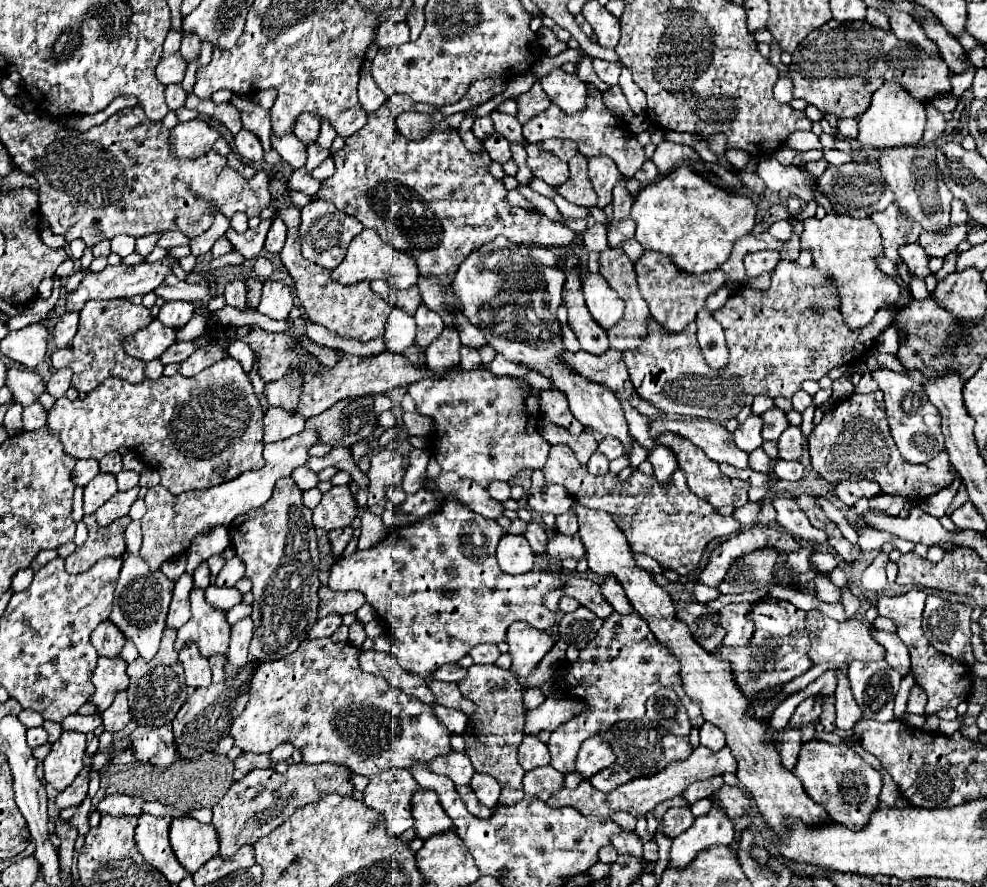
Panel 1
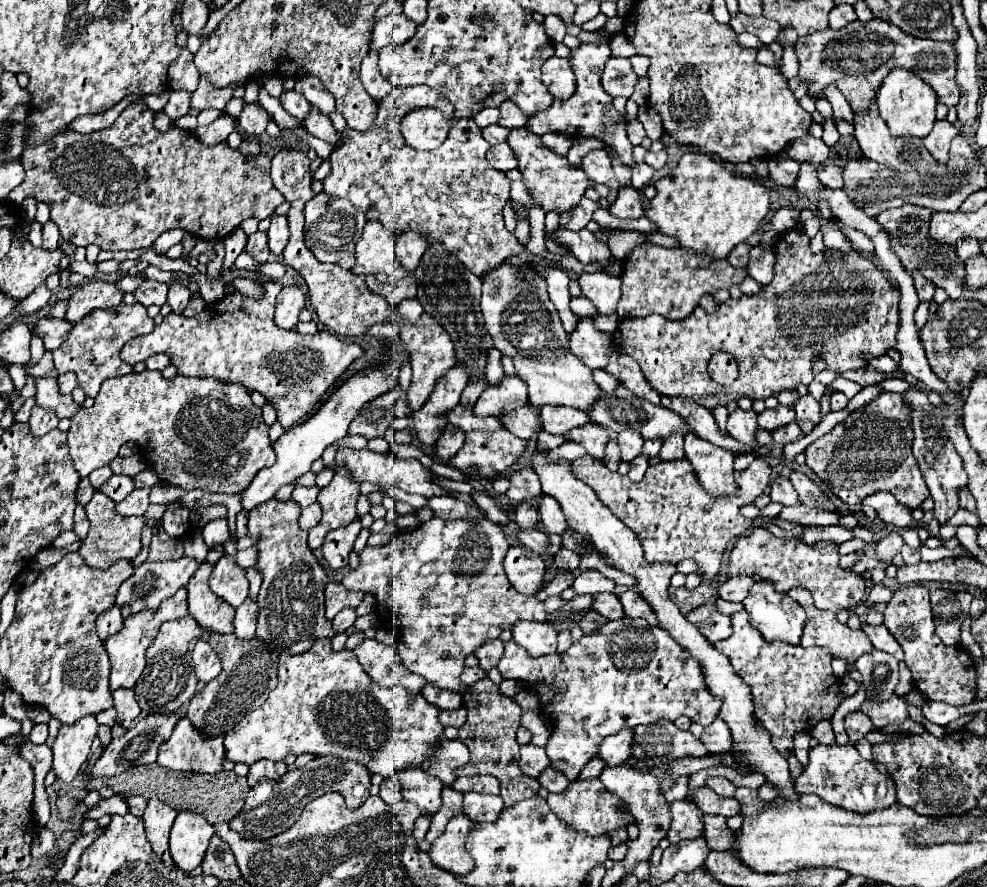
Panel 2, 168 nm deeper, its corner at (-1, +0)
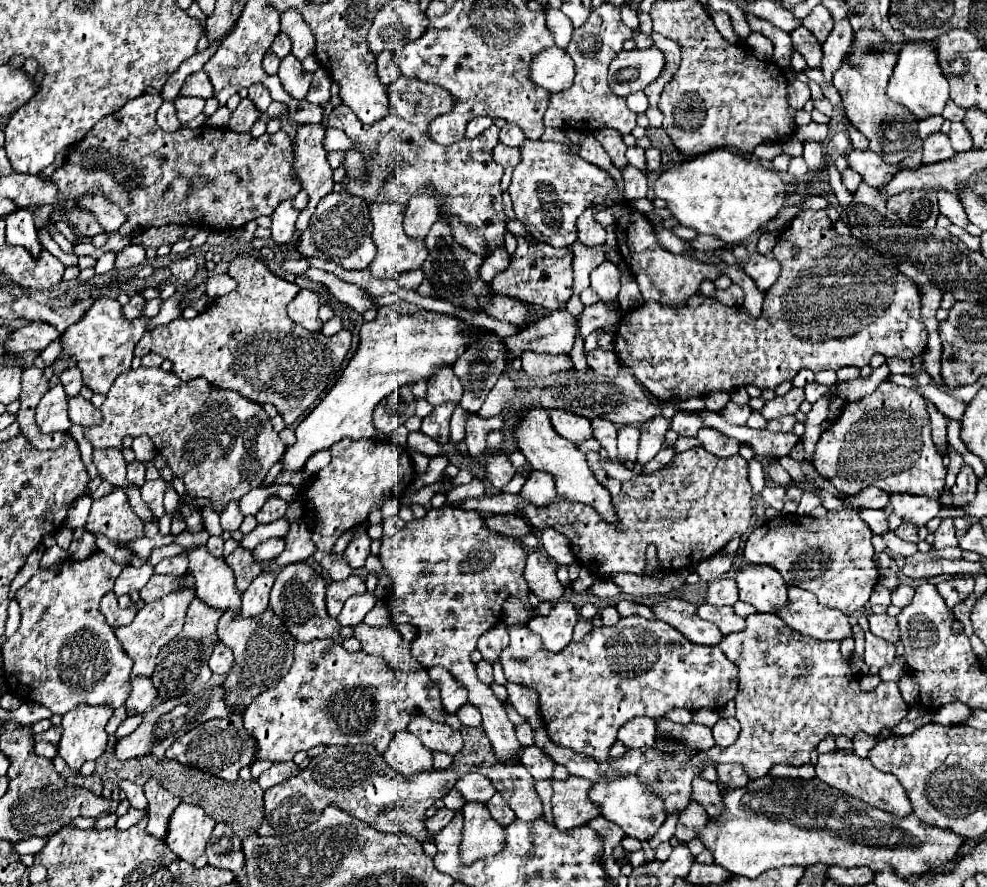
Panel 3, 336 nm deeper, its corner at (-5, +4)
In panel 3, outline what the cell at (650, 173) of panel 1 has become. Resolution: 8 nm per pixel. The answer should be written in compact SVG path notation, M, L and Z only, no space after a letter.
M638 145L628 147L626 157L628 157L628 163L630 163L630 165L634 165L634 167L638 167L638 169L642 169L642 171L646 169L646 163L644 163L644 149L642 149L642 147L638 147Z

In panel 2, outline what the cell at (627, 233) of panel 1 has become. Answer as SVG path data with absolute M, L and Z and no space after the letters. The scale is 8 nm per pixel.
M620 187L618 199L610 205L610 213L618 219L638 219L644 213L642 195L634 187Z

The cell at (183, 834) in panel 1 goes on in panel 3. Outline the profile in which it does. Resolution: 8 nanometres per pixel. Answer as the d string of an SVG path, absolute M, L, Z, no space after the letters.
M180 803L170 817L164 841L182 861L194 863L200 855L204 855L204 847L214 825L216 821L208 817L202 807Z

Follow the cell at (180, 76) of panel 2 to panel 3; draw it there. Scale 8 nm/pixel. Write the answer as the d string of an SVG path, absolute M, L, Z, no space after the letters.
M198 71L198 73L192 73L182 89L180 89L180 97L200 97L200 99L210 99L214 93L212 89L212 83L208 79L208 75L204 71Z

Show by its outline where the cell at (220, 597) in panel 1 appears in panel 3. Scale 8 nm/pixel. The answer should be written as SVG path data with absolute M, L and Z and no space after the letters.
M238 547L232 555L224 557L224 561L232 567L232 571L236 575L236 585L240 591L246 591L248 585L252 583L252 579L258 577L262 571L260 563L252 557L252 551L244 549L244 547Z

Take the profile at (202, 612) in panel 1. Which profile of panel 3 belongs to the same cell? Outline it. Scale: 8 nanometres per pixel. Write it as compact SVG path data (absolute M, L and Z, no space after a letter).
M164 545L164 551L170 555L188 555L190 575L196 579L196 597L206 605L222 609L222 611L238 611L242 593L234 583L234 573L224 563L208 553L204 545L200 547L182 547L182 545Z

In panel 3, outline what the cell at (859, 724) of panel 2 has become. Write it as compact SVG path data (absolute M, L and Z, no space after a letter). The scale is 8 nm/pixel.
M858 733L858 735L854 737L854 753L856 753L858 757L866 757L868 751L870 751L876 743L878 743L876 737L870 737L870 735L862 735L862 733Z

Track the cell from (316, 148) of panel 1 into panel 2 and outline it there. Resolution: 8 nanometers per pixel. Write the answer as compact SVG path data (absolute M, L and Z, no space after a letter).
M312 107L310 117L306 119L304 125L306 125L306 129L308 129L314 137L324 139L324 141L330 143L332 147L336 147L336 145L340 143L340 135L338 135L338 131L332 127L332 123L330 123L328 117L324 117L322 113L318 113L316 107Z

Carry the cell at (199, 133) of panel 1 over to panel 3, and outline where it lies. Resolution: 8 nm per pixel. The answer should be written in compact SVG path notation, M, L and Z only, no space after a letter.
M242 99L236 111L232 113L228 127L232 131L250 131L250 127L260 119L260 115L262 113L254 107L254 103L250 103L250 99Z

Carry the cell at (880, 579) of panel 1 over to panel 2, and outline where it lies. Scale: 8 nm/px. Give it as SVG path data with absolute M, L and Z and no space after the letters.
M890 533L890 535L886 535L884 539L880 539L880 541L878 541L878 545L876 545L876 555L878 555L878 559L880 559L880 561L890 563L890 561L892 561L892 557L900 553L902 545L904 545L902 537L900 537L898 533Z

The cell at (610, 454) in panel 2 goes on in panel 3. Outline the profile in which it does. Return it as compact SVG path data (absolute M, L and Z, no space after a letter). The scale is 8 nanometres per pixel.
M632 425L622 427L618 431L618 453L628 461L636 461L638 439L640 439L640 427L632 427Z

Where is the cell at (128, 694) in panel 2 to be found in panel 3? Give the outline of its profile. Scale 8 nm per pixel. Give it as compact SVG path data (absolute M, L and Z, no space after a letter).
M134 677L132 679L132 691L130 691L130 697L126 701L128 715L144 713L154 703L156 697L158 697L158 691L152 685L150 677Z

